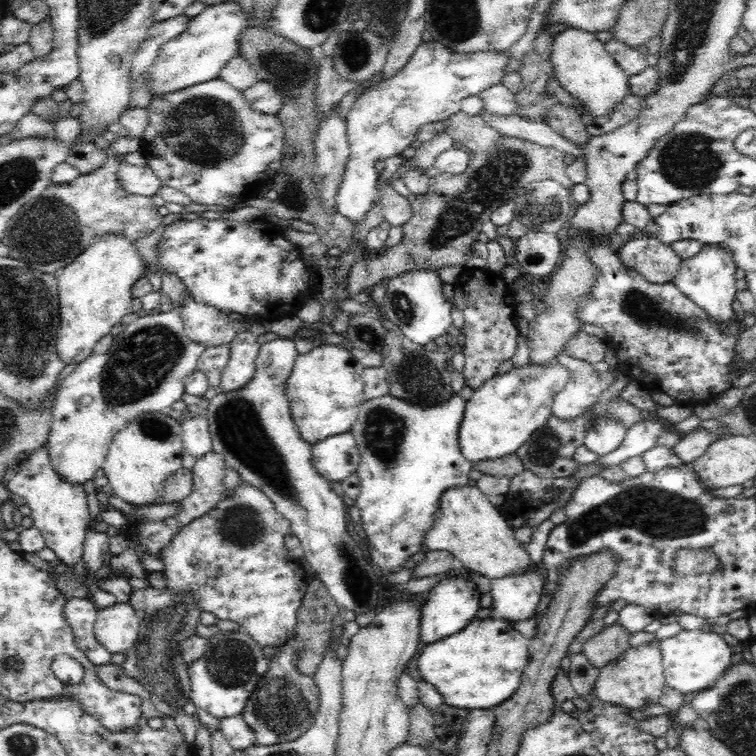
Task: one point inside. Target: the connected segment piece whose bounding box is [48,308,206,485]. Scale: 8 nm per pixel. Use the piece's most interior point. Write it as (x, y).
(143, 371)

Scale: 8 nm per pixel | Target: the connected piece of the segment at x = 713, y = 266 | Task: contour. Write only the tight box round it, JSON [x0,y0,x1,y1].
[671,244,737,325]

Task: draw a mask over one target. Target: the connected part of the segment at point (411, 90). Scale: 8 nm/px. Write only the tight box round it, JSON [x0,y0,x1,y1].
[336,41,510,223]

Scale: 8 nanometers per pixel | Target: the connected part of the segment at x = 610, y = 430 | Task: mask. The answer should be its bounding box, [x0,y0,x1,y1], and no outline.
[583,416,628,458]

